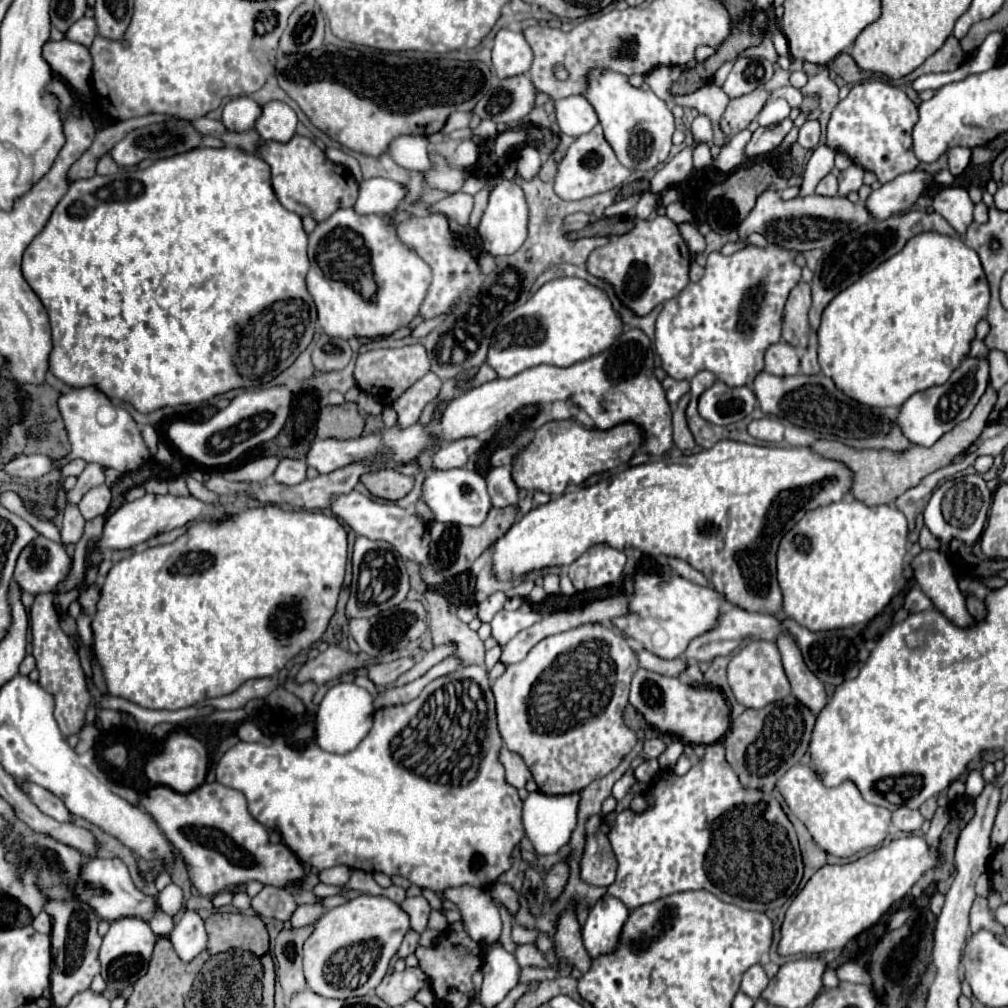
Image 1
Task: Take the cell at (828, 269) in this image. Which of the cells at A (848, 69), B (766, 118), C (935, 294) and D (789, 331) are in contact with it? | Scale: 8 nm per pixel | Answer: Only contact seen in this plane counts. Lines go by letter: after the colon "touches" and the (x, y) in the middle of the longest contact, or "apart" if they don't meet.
A: apart
B: apart
C: touches (877, 266)
D: touches (809, 309)

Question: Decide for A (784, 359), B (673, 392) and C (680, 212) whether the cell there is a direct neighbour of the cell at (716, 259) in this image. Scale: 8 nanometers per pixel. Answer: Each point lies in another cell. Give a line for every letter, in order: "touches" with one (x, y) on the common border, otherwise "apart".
A: touches (765, 351)
B: touches (676, 378)
C: apart

